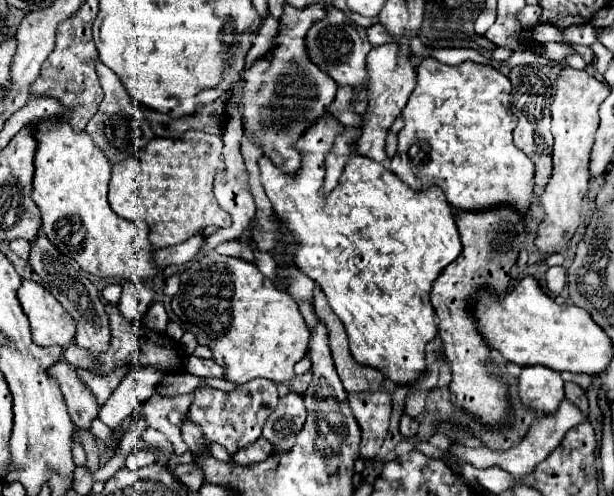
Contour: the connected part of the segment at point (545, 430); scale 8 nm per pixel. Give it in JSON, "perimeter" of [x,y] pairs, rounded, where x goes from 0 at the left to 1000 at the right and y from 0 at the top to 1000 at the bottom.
{"perimeter":[[[920,804],[920,808],[910,817],[907,833],[875,841],[871,853],[865,857],[865,869],[855,877],[852,893],[842,897],[842,901],[836,901],[836,905],[829,905],[829,909],[819,909],[819,913],[816,913],[816,909],[796,909],[796,905],[790,905],[790,901],[764,905],[764,901],[757,901],[757,897],[738,897],[738,901],[728,905],[728,921],[731,921],[731,929],[741,933],[741,938],[744,938],[748,929],[767,933],[767,938],[774,938],[777,946],[793,946],[793,942],[809,938],[809,942],[816,942],[819,950],[832,954],[832,958],[855,962],[855,958],[868,954],[871,938],[878,938],[878,933],[881,933],[881,929],[884,929],[884,925],[888,925],[888,921],[914,893],[917,873],[920,873],[923,865],[936,861],[940,853],[950,853],[950,849],[953,849],[953,837],[943,829],[943,821],[936,821],[930,808]]]}

